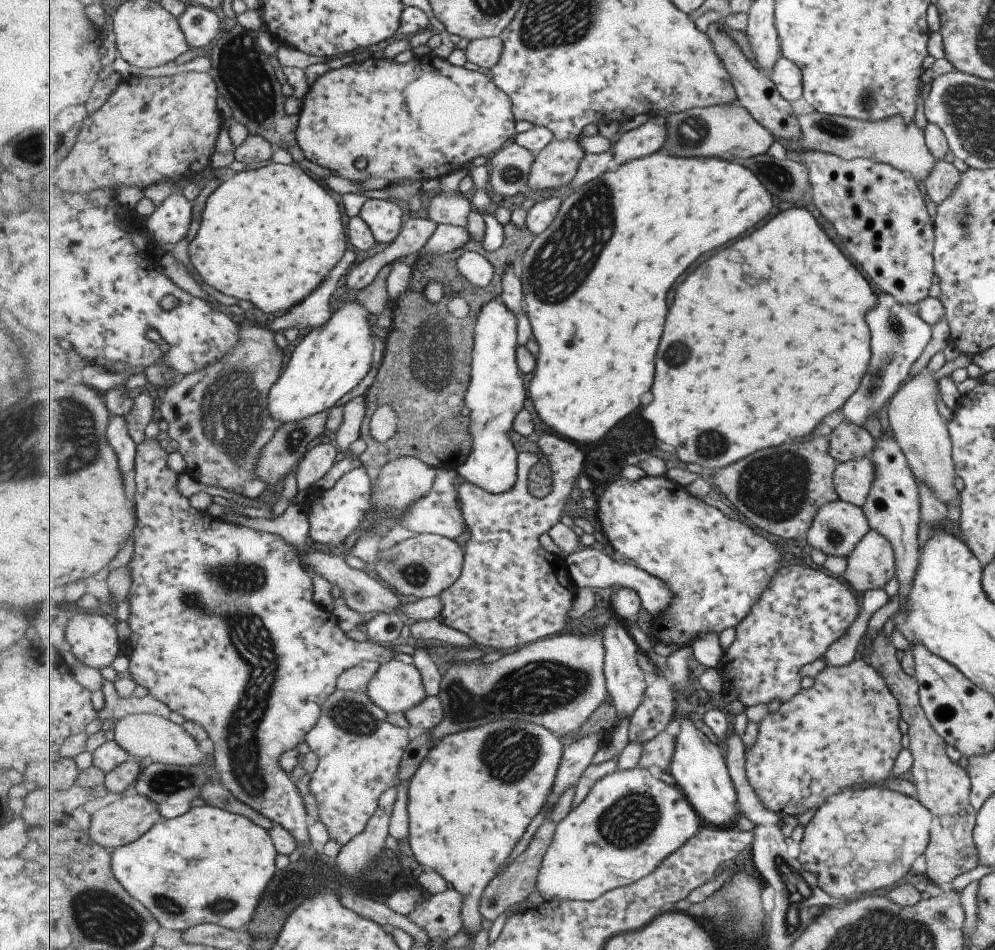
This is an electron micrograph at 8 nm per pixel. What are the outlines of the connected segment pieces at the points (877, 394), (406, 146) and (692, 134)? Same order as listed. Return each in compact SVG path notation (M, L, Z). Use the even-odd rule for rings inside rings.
M884 292L876 294L877 302L866 314L870 329L870 364L863 375L861 386L841 408L845 421L863 427L869 416L879 416L887 402L895 396L901 382L907 378L911 364L919 358L931 336L929 324L919 318L915 307L897 304L893 296Z
M415 56L407 63L369 58L327 72L312 84L302 101L297 126L297 142L303 154L349 180L385 178L389 184L439 179L466 168L472 160L494 155L515 138L514 105L510 96L483 72L467 70L437 56ZM359 158L367 162L363 170L355 166Z
M739 102L711 107L695 107L689 111L672 114L670 135L663 150L677 156L695 158L723 158L723 160L748 163L749 160L768 153L777 140Z

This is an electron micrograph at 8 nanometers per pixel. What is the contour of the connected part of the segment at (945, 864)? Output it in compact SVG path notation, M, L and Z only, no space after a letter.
M880 630L870 640L870 647L869 665L879 673L889 692L895 697L900 716L907 724L906 733L909 738L907 748L912 757L909 772L915 785L917 795L915 798L932 816L929 840L924 850L924 874L929 882L945 888L955 876L968 872L979 864L972 838L976 812L969 804L970 780L966 771L947 757L943 740L935 734L919 704L917 683L914 677L907 676L907 673L903 672L900 661L895 657L895 648L890 638L886 638Z

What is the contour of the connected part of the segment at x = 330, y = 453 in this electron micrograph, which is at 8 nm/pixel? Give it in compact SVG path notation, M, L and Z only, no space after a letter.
M335 444L315 445L305 456L303 462L296 471L297 488L305 490L313 486L317 480L321 480L338 461L339 450Z

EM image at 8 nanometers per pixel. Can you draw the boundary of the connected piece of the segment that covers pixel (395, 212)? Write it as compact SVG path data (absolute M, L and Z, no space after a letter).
M368 199L359 214L371 228L373 239L391 245L403 230L403 208L390 199Z

